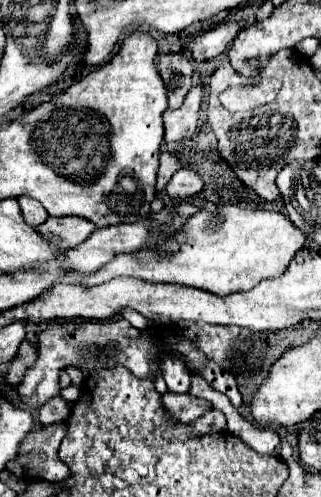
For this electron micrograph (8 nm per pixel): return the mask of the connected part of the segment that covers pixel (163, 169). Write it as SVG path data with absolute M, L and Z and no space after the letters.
M162 152L160 154L160 168L158 168L158 180L156 180L156 190L162 192L166 188L166 184L170 182L172 174L180 168L180 162L176 156L172 156L170 152Z

